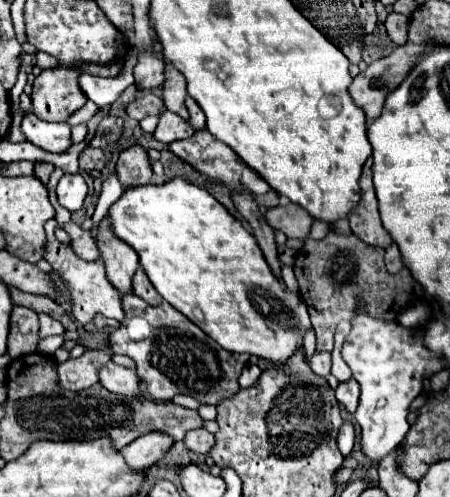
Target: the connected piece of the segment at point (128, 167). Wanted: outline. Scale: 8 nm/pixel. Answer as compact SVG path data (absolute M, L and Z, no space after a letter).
M133 145L119 155L117 177L123 187L133 187L135 183L149 183L153 177L151 161L141 145Z

